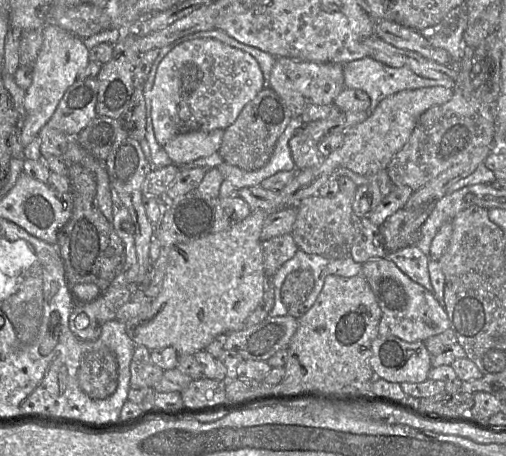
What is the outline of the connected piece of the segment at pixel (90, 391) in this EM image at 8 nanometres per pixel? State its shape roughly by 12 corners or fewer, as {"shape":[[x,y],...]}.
{"shape":[[109,348],[83,356],[77,378],[90,398],[103,400],[118,385]]}

